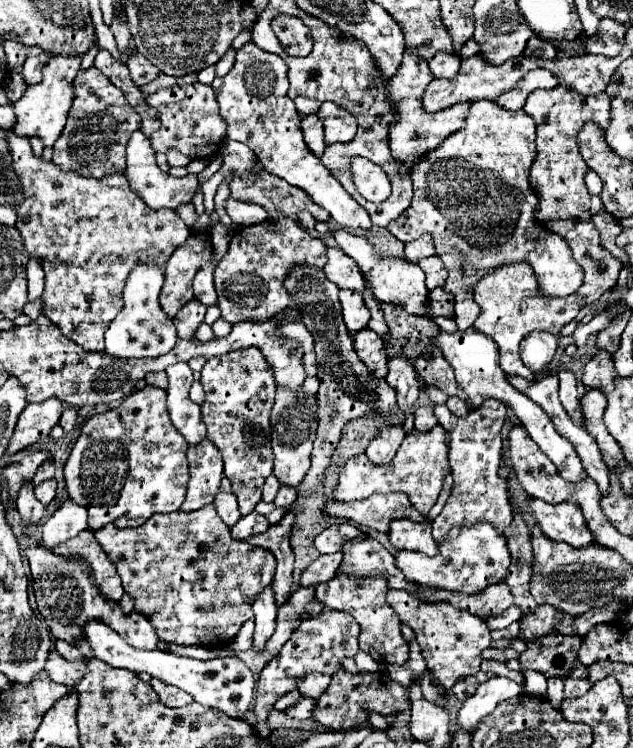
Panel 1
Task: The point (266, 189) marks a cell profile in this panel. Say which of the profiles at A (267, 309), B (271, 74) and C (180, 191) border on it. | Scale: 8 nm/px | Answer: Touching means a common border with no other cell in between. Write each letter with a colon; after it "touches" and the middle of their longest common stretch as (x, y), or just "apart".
A: touches (282, 216)
B: touches (299, 188)
C: apart

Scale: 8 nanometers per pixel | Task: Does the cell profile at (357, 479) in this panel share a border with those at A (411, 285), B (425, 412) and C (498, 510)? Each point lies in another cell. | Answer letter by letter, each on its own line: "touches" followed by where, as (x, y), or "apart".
A: apart
B: touches (426, 430)
C: touches (448, 445)

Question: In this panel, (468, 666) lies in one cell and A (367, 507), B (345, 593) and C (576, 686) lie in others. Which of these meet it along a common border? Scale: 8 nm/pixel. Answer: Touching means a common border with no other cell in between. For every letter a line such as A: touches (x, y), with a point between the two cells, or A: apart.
A: apart
B: touches (391, 607)
C: apart

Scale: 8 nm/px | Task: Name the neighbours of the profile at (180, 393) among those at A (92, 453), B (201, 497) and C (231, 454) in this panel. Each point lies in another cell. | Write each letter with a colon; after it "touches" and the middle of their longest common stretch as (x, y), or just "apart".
A: touches (171, 420)
B: touches (197, 444)
C: touches (203, 422)

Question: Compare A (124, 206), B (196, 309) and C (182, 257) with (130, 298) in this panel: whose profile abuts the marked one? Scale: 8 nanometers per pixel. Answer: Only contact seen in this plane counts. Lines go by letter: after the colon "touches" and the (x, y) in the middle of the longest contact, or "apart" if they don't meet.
A: touches (122, 294)
B: touches (175, 328)
C: touches (159, 295)

